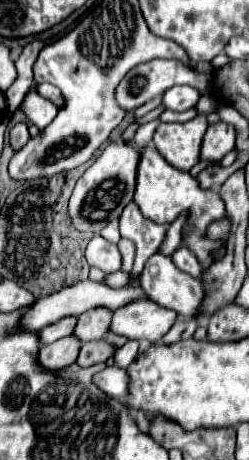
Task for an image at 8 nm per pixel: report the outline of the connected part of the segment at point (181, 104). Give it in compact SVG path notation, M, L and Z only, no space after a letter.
M172 86L166 92L160 94L162 106L166 110L174 110L174 112L184 112L188 108L192 108L198 102L200 92L196 88L190 86Z

